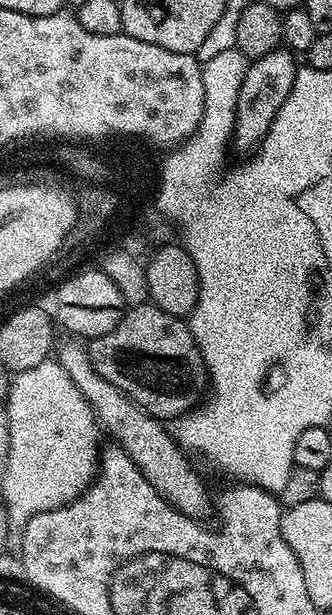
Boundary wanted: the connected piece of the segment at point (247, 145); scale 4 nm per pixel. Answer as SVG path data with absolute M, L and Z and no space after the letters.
M280 49L265 53L265 57L254 60L248 66L245 81L241 81L241 93L237 93L233 132L233 147L237 150L254 152L269 133L281 105L285 105L292 89L297 86L298 79L295 78L299 75L299 67L294 58L296 59L296 56L290 50Z

